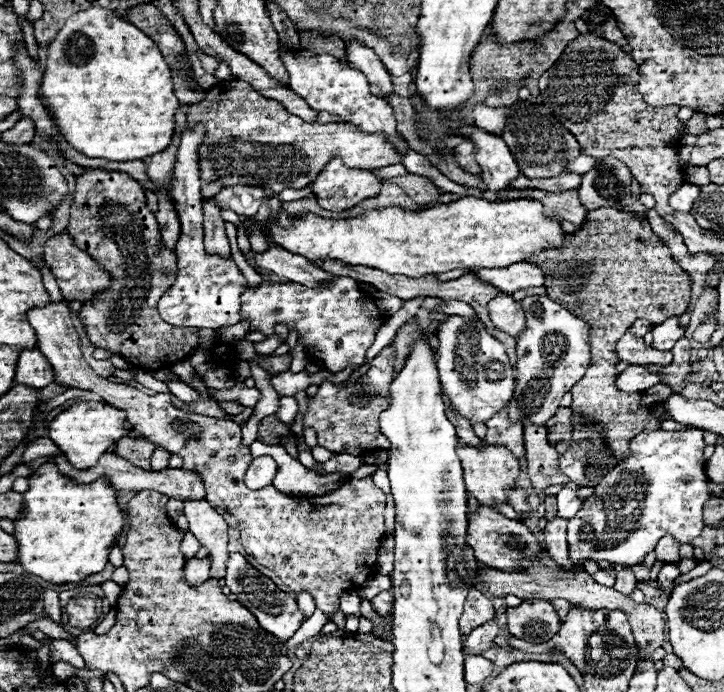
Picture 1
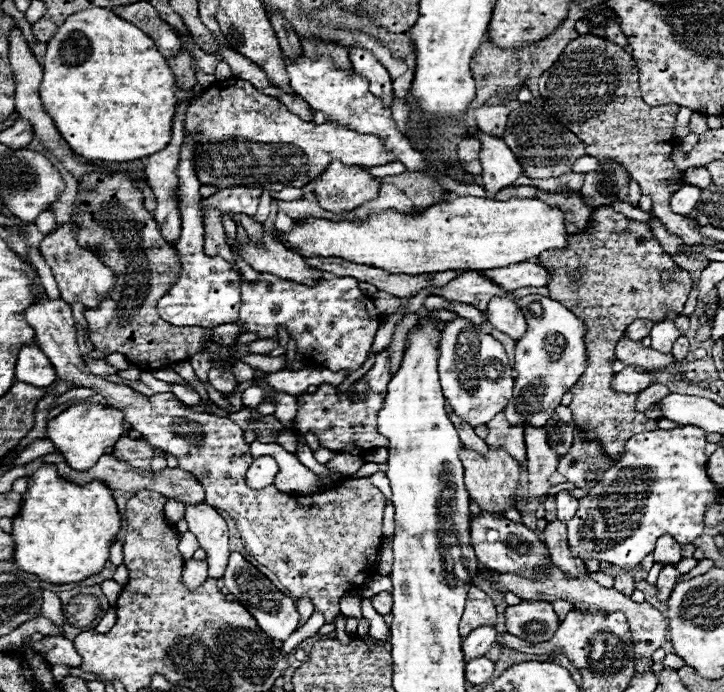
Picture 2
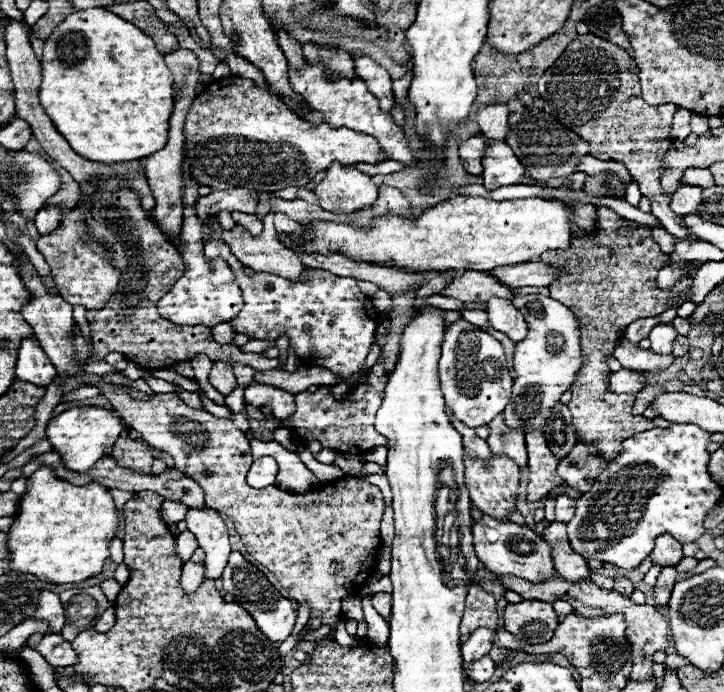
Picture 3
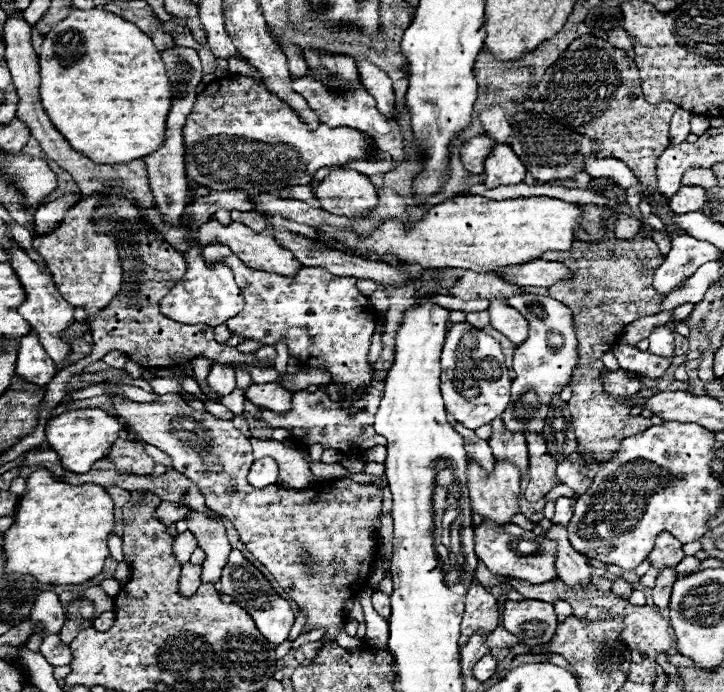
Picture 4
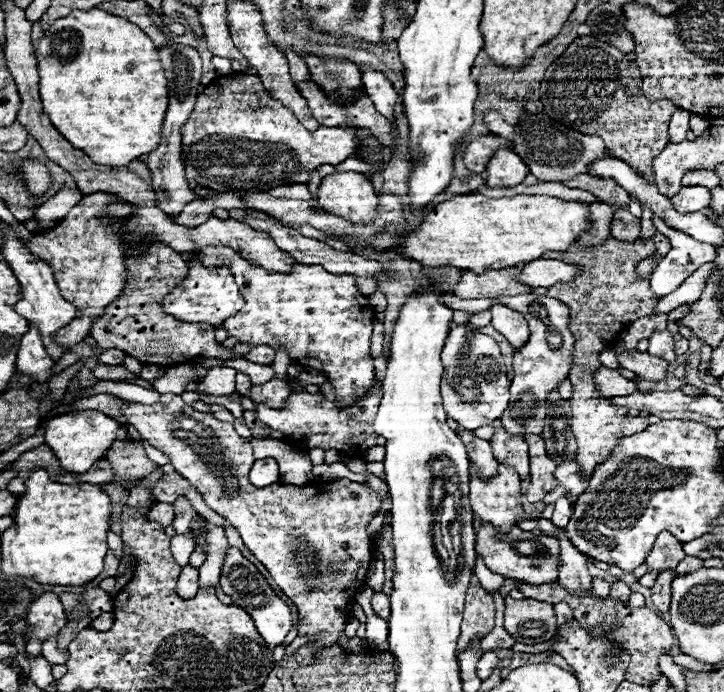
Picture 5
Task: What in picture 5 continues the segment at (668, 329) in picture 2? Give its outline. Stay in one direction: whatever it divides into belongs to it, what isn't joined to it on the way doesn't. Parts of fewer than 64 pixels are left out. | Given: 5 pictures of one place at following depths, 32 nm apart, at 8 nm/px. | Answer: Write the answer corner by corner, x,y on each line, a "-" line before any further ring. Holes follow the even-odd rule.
668,330
652,334
652,336
650,336
650,348
648,348
648,352
650,352
652,356
664,358
668,364
674,364
674,362
676,362
676,354
674,354
672,334
670,334

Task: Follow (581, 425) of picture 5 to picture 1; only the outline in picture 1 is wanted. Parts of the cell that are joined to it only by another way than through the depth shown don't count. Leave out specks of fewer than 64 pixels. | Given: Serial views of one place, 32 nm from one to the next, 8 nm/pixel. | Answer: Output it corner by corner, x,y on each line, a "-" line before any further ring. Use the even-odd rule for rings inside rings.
616,208
590,210
584,226
566,234
562,248
548,248
526,258
526,262
544,266
548,298
562,304
590,326
590,364
580,382
570,390
574,396
572,410
578,418
602,424
600,434
608,450
622,460
628,456
628,442
632,436
658,430
660,422
668,416
648,416
648,408
638,406
640,394
626,394
614,386
618,376
614,366
620,362
614,346
638,318
660,324
670,316
684,314
692,282
686,280
688,274
672,260
668,248
646,220
638,220

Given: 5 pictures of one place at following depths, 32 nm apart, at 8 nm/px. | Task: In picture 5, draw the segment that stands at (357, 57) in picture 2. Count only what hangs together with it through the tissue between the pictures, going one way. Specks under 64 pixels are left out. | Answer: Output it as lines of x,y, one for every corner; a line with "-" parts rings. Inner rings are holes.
368,66
362,68
362,82
364,82
364,90
366,94
372,98
374,108
386,116
388,120
396,120
394,116
394,108
396,108
396,100
398,100
398,92
394,90
392,82
382,74
376,72

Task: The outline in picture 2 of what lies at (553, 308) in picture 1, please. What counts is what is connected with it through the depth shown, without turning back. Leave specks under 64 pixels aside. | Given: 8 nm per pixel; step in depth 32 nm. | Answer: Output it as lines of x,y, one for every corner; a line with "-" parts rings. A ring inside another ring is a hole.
530,294
518,298
516,304
526,316
528,336
516,342
514,396
504,408
504,414
512,426
532,424
534,428
542,428
554,414
562,396
576,384
580,372
586,368
584,324
568,308
548,296

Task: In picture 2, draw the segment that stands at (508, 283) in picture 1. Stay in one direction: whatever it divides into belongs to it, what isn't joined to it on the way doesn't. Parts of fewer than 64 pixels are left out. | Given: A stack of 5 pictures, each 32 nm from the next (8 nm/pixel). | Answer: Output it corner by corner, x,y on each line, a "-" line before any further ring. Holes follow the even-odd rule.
520,262
504,268
494,268
494,270
484,270
484,276
494,280
498,286
502,286
508,292
514,292
516,288
526,288
526,286
546,286
550,280
550,272
542,264
534,262

